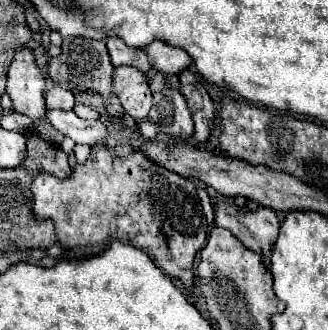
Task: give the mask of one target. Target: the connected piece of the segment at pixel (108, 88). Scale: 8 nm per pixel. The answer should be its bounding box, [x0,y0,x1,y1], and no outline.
[47,37,121,118]

